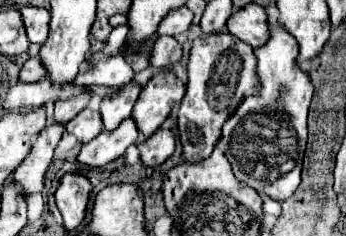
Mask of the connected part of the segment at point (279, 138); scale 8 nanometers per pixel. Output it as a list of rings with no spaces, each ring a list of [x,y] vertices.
[[[272,24],[270,30],[272,30],[272,38],[262,48],[254,50],[258,58],[258,76],[262,80],[262,90],[256,96],[248,96],[238,106],[236,114],[224,124],[218,148],[224,150],[226,158],[232,164],[234,176],[240,182],[254,188],[260,194],[266,194],[278,202],[284,202],[296,192],[300,184],[300,170],[302,170],[302,158],[304,158],[306,136],[308,136],[306,118],[308,118],[308,106],[310,106],[314,90],[312,90],[312,82],[308,74],[304,74],[302,70],[296,70],[296,50],[298,50],[296,38],[292,38],[292,34],[288,34],[278,24]]]

